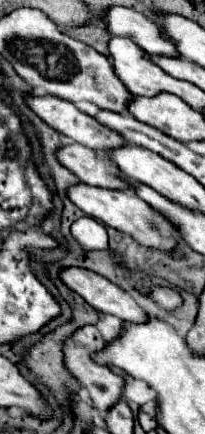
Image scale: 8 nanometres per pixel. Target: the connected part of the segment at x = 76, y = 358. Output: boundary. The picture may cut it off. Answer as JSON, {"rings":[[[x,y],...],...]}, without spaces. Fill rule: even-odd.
{"rings":[[[82,326],[62,342],[62,354],[64,354],[66,370],[80,382],[82,388],[88,390],[88,394],[90,394],[90,398],[94,402],[94,408],[106,412],[110,406],[114,406],[120,400],[124,380],[122,380],[122,376],[116,376],[108,366],[100,366],[94,360],[90,360],[90,354],[100,350],[102,346],[104,346],[104,338],[96,330],[96,326]]]}

